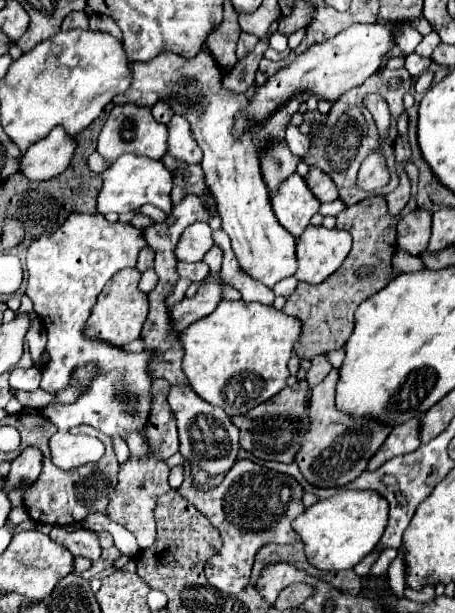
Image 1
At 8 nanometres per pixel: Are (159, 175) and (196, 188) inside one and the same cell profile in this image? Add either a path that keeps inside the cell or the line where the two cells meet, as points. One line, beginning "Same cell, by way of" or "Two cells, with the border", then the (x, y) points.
Two cells, with the border (161, 159), (165, 163), (165, 166), (171, 171), (171, 174), (173, 174), (174, 186), (170, 193), (170, 199), (173, 205)

